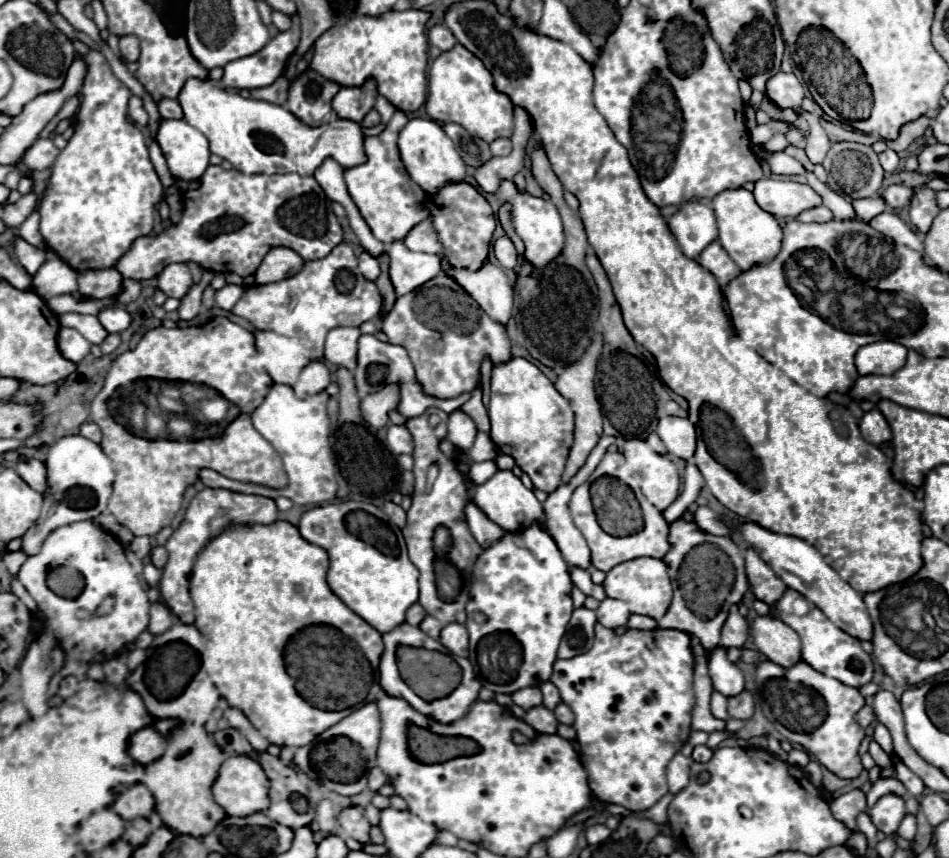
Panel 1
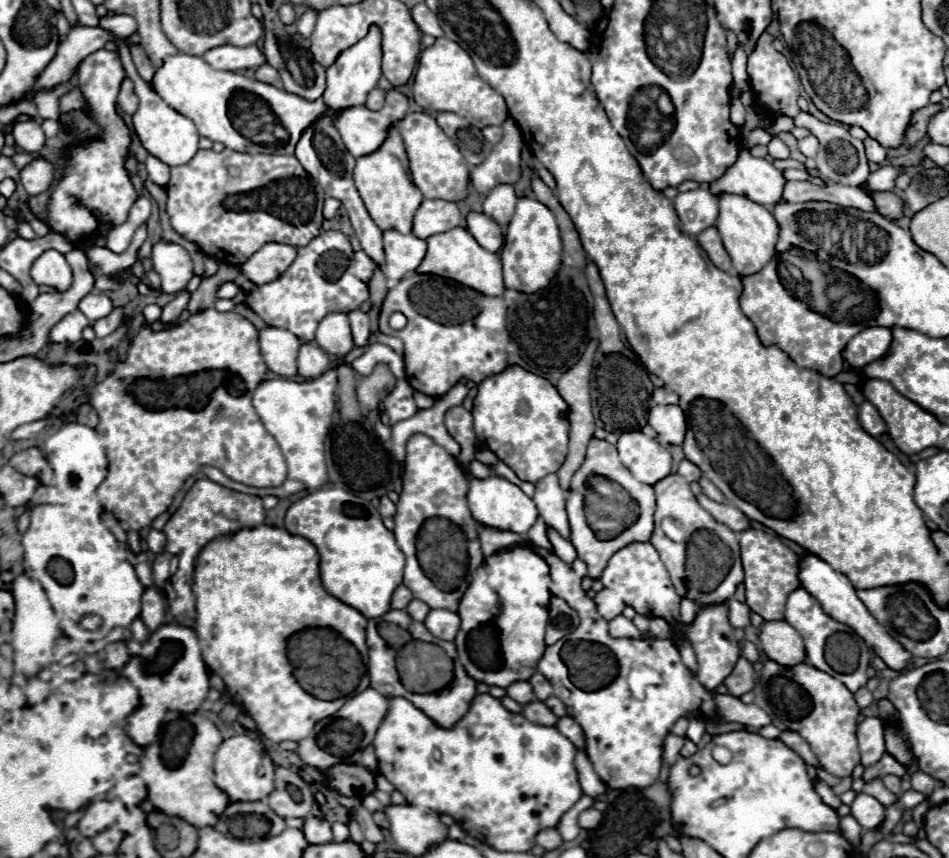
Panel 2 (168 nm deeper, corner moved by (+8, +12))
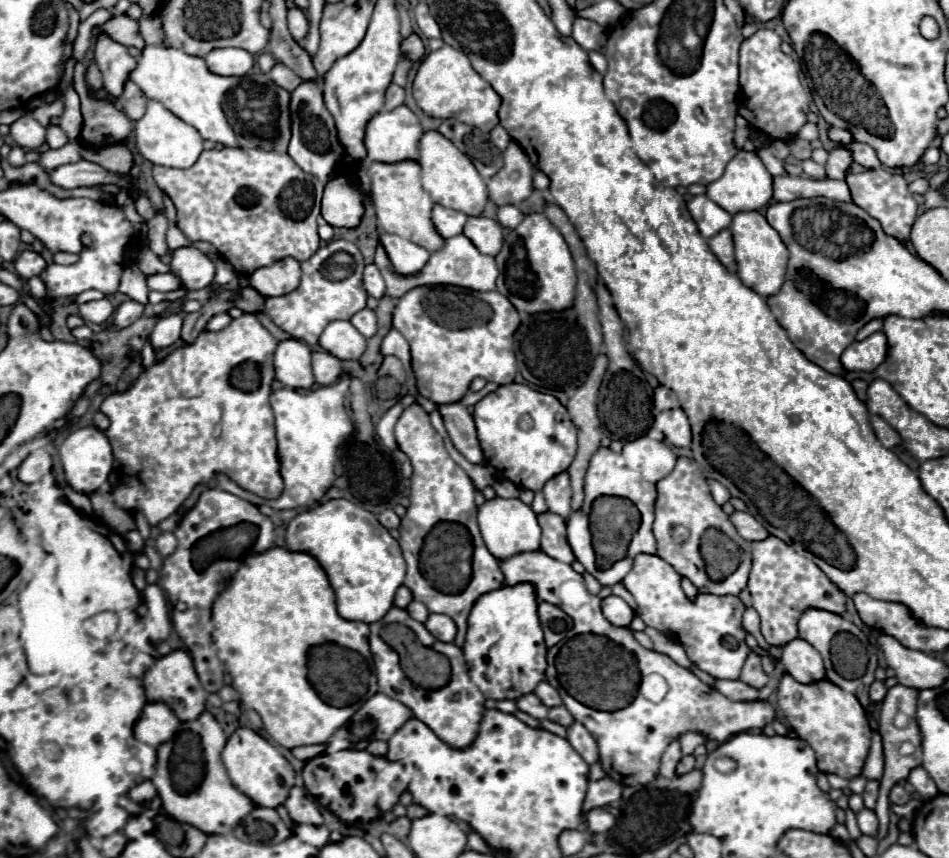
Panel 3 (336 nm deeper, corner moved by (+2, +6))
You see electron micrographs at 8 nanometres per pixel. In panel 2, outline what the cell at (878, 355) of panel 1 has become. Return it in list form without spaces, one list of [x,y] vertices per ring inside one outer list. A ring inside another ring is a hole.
[[[866,328],[860,334],[856,334],[844,350],[846,362],[860,370],[866,364],[882,358],[892,344],[892,330],[890,328]]]

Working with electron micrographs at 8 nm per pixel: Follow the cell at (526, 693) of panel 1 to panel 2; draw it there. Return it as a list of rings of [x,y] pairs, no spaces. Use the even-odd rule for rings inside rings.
[[[526,680],[514,682],[512,686],[508,686],[508,688],[506,688],[506,692],[508,692],[508,696],[510,696],[512,700],[516,700],[518,704],[528,704],[528,702],[532,702],[532,700],[536,698],[536,694],[534,694],[532,686],[530,686]]]

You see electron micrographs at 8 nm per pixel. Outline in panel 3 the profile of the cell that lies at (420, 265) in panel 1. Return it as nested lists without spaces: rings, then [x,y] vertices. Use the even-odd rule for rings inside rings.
[[[382,234],[380,244],[398,274],[416,274],[430,258],[430,252],[426,248],[396,234]]]

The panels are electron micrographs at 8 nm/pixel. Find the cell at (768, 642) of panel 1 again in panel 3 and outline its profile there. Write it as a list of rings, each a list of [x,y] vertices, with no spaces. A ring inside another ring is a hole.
[[[796,638],[782,648],[782,664],[786,672],[800,684],[812,684],[814,680],[826,678],[822,656],[808,642]]]

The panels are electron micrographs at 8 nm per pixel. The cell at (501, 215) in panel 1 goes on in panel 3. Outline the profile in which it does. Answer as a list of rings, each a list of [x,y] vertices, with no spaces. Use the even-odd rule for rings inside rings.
[[[508,204],[508,206],[498,208],[498,222],[506,228],[516,228],[522,222],[522,218],[524,218],[524,214],[516,206]]]

